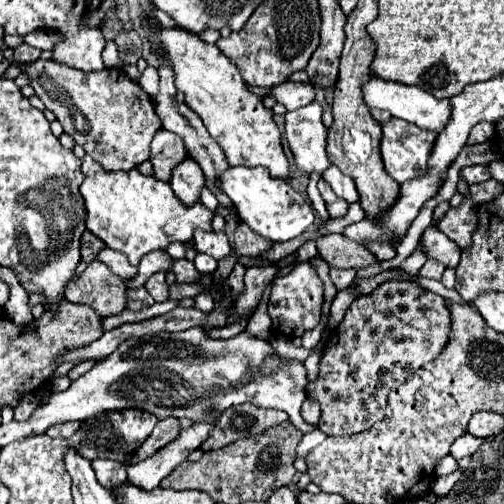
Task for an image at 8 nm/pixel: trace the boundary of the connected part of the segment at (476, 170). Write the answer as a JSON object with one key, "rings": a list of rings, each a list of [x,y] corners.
{"rings":[[[481,164],[481,166],[467,166],[461,170],[461,176],[465,178],[467,184],[477,184],[477,182],[485,182],[489,180],[489,172],[487,172],[487,166]]]}

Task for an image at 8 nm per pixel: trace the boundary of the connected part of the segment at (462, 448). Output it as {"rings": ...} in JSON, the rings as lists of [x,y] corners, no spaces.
{"rings":[[[463,434],[463,436],[459,436],[459,438],[453,442],[453,446],[451,446],[451,456],[453,456],[455,460],[461,460],[461,458],[473,454],[483,442],[485,442],[485,440],[481,440],[481,438]]]}

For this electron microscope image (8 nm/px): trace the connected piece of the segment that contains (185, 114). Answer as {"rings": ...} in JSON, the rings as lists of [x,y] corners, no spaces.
{"rings":[[[161,64],[161,66],[159,66],[159,76],[161,76],[161,82],[159,82],[159,94],[157,94],[157,98],[155,98],[155,110],[157,110],[157,114],[159,114],[161,122],[163,122],[163,128],[165,128],[165,130],[171,130],[171,132],[175,132],[175,134],[179,134],[179,136],[185,140],[185,146],[189,148],[189,156],[199,162],[199,166],[201,166],[201,170],[203,170],[203,174],[205,174],[205,178],[207,178],[207,188],[217,196],[217,200],[221,202],[221,206],[229,210],[233,204],[231,204],[231,200],[229,200],[225,194],[221,194],[221,186],[219,186],[219,180],[217,180],[217,174],[221,174],[221,172],[229,166],[227,160],[225,160],[225,154],[223,154],[221,148],[211,140],[211,136],[209,136],[209,132],[205,130],[201,118],[199,118],[195,112],[191,112],[187,106],[179,106],[179,102],[175,100],[177,88],[175,88],[175,84],[173,84],[173,72],[171,72],[169,64]]]}

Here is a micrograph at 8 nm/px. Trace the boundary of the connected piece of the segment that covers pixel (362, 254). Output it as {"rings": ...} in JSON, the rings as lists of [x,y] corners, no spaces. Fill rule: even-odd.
{"rings":[[[327,234],[317,240],[319,254],[327,260],[331,268],[353,268],[361,270],[373,264],[379,264],[379,258],[371,254],[363,244],[353,244],[341,234]]]}

